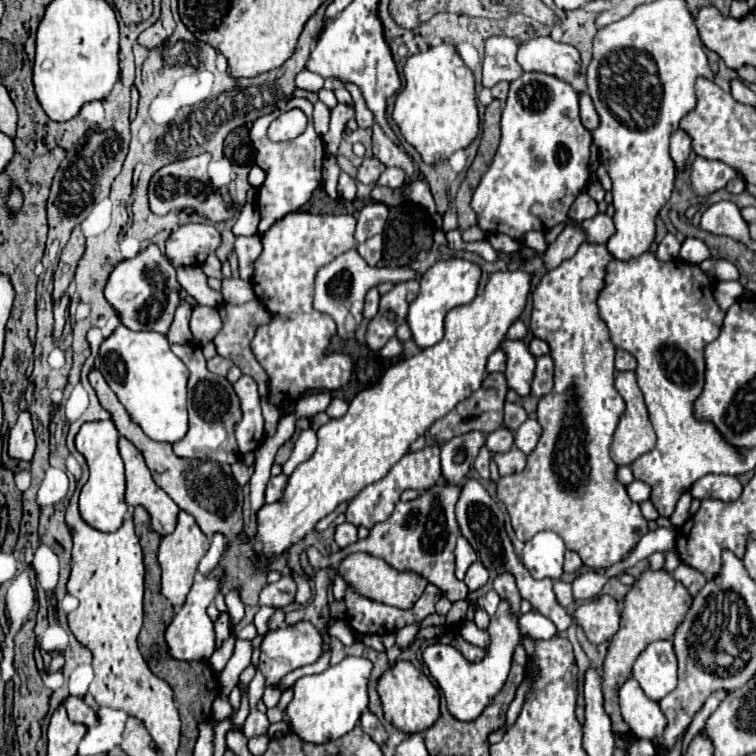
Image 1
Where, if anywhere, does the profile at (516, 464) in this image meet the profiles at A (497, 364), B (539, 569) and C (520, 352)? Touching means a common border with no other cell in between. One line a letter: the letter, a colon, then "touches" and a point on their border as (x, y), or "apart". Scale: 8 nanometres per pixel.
A: apart
B: apart
C: apart

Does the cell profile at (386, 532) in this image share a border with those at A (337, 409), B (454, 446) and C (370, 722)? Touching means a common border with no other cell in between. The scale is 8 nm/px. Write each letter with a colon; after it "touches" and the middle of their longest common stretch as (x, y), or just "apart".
A: apart
B: touches (449, 482)
C: apart

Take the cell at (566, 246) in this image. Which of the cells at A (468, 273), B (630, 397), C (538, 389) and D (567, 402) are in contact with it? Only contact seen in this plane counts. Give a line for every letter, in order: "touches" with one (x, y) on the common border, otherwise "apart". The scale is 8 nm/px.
A: apart
B: apart
C: apart
D: touches (568, 257)

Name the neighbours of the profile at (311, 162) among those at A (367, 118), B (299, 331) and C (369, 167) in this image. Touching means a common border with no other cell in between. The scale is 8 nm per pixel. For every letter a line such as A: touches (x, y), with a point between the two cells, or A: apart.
A: apart
B: touches (279, 219)
C: apart

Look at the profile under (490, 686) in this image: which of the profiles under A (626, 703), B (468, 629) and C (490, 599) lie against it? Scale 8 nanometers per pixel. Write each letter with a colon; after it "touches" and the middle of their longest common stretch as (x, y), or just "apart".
A: apart
B: touches (489, 638)
C: touches (496, 609)

